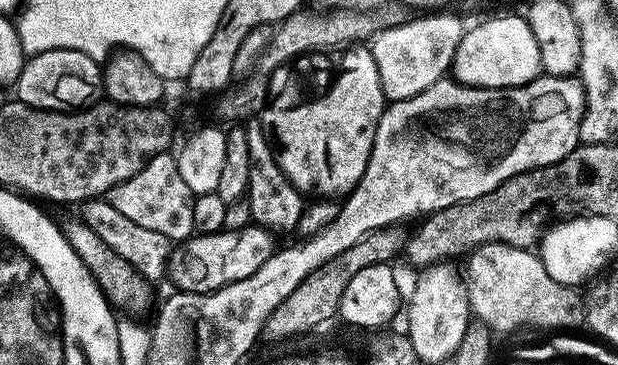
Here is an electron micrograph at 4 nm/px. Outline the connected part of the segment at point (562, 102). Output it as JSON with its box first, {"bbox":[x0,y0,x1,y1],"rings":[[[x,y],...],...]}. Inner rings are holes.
{"bbox":[235,74,585,321],"rings":[[[542,74],[522,87],[469,87],[466,83],[459,83],[452,77],[446,77],[435,85],[423,89],[423,93],[415,93],[415,97],[404,99],[398,103],[390,102],[381,115],[381,120],[377,126],[371,157],[367,161],[367,169],[363,173],[363,177],[358,181],[357,186],[348,192],[346,199],[349,200],[344,200],[341,203],[339,217],[335,217],[335,221],[331,221],[331,225],[327,225],[319,233],[297,241],[301,243],[295,244],[294,247],[285,247],[282,251],[281,248],[276,250],[270,259],[265,261],[255,273],[251,273],[251,277],[243,277],[243,281],[235,281],[235,305],[251,305],[251,321],[257,321],[263,315],[271,317],[271,313],[275,313],[275,309],[279,309],[279,305],[283,305],[283,301],[287,301],[287,297],[291,297],[291,293],[295,293],[295,289],[299,289],[299,285],[303,285],[303,281],[307,277],[311,277],[311,273],[315,273],[315,269],[327,265],[327,261],[331,261],[331,257],[339,257],[339,253],[343,253],[343,249],[351,249],[351,245],[355,245],[363,237],[372,234],[373,231],[382,231],[394,225],[404,224],[404,219],[417,221],[422,217],[432,215],[435,211],[447,209],[451,205],[459,205],[460,203],[471,201],[475,197],[483,197],[483,193],[491,193],[496,187],[503,185],[511,177],[515,177],[519,173],[557,163],[563,157],[567,157],[567,153],[571,153],[579,145],[577,134],[579,133],[579,125],[584,112],[585,91],[580,82],[573,77],[547,74]]]}

